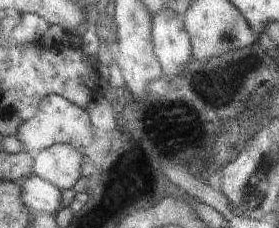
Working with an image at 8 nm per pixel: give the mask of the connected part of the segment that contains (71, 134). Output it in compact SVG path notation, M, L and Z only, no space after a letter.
M50 95L39 105L39 110L34 117L23 121L16 133L24 151L37 153L40 150L52 147L52 145L72 145L78 151L88 149L95 139L95 128L91 123L88 112L80 109L74 103L70 103L59 95Z

